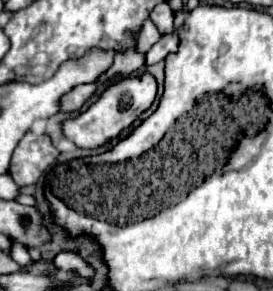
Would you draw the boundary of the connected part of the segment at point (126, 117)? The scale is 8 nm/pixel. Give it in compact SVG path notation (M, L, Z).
M142 72L138 76L122 78L112 84L108 84L102 94L76 118L68 118L62 122L64 136L74 142L80 148L98 148L106 144L106 140L118 136L122 130L126 130L144 110L152 106L156 98L156 80L150 72Z

